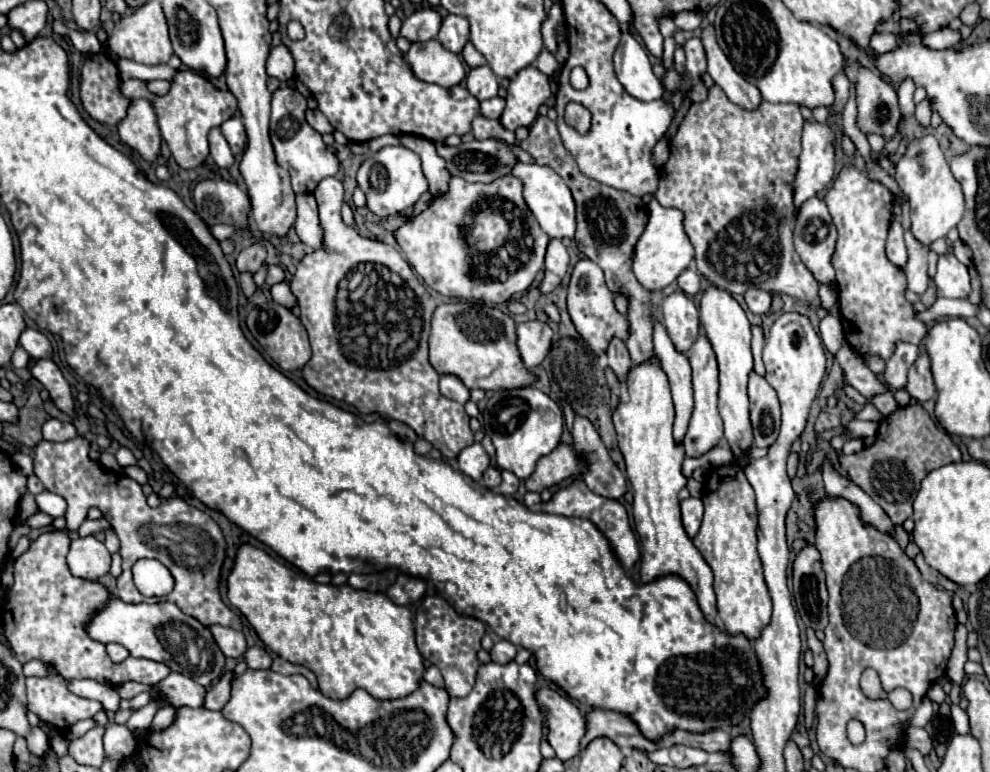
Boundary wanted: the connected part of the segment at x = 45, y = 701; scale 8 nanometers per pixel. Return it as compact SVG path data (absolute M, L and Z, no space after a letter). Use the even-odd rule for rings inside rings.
M46 664L48 674L42 678L26 678L26 694L28 694L28 710L32 710L40 720L44 720L46 724L54 726L62 736L66 736L66 732L84 718L94 716L98 710L102 710L102 704L98 700L90 700L90 698L82 698L76 696L68 690L68 680L64 676L60 676L52 664Z

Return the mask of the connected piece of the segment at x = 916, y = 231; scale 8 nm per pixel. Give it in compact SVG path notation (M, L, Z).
M922 136L906 148L906 154L896 164L894 178L902 192L910 198L910 230L922 246L930 246L934 240L944 238L948 230L960 222L964 214L964 196L934 136Z

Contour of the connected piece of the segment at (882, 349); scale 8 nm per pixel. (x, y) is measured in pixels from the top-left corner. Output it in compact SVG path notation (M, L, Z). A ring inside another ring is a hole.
M854 166L842 168L838 178L834 180L832 188L826 192L824 202L832 214L832 222L838 228L838 242L836 242L836 252L832 258L832 264L836 268L836 282L838 282L838 300L840 300L840 316L842 316L842 326L846 334L846 342L860 352L860 354L878 354L880 358L888 360L894 352L894 344L898 340L910 342L910 344L920 344L920 340L926 334L924 322L916 320L914 310L910 302L904 298L906 290L906 276L904 272L890 264L890 260L884 254L884 244L890 228L890 214L892 214L892 192L882 186L880 182L874 182L866 176L864 170L856 170Z

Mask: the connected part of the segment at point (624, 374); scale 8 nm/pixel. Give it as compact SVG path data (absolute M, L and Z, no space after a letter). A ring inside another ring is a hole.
M612 338L606 356L608 356L608 366L614 370L620 384L624 384L626 378L628 378L628 372L632 370L632 360L630 360L626 344L622 340L618 340L618 338Z

